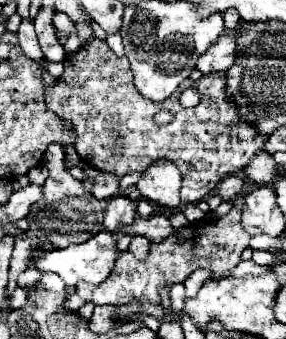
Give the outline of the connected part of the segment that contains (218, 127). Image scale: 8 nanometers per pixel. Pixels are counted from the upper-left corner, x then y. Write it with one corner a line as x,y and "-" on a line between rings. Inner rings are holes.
92,38
80,46
78,52
66,56
64,74
56,78
52,88
46,88
46,106
74,124
76,152
86,164
94,166
96,152
98,156
108,156
102,160
102,170
124,176
128,172
144,170
154,160
170,160
182,174
182,204
196,204
228,174
242,170
266,142
266,136
256,134
252,126
240,120
236,106
224,94
224,74
206,74
204,86
198,86
196,82
196,88
200,88
204,96
200,104
190,110
182,108
178,102
182,88
164,102
146,100
132,84
128,58
116,56
106,42
-
162,108
168,108
174,114
168,126
158,126
154,122
154,114

